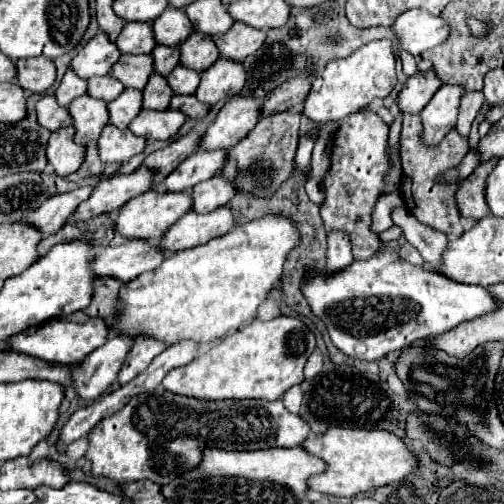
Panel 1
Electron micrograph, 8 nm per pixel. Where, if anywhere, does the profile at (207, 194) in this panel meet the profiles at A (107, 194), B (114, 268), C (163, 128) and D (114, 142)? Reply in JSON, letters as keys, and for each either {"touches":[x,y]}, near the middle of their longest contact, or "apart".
{"A":"apart","B":"apart","C":"apart","D":"apart"}

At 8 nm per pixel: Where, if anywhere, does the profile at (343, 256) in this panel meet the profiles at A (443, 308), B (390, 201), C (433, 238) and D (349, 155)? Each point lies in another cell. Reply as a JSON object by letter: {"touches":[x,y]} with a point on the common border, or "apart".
{"A":{"touches":[338,268]},"B":"apart","C":"apart","D":{"touches":[349,239]}}

